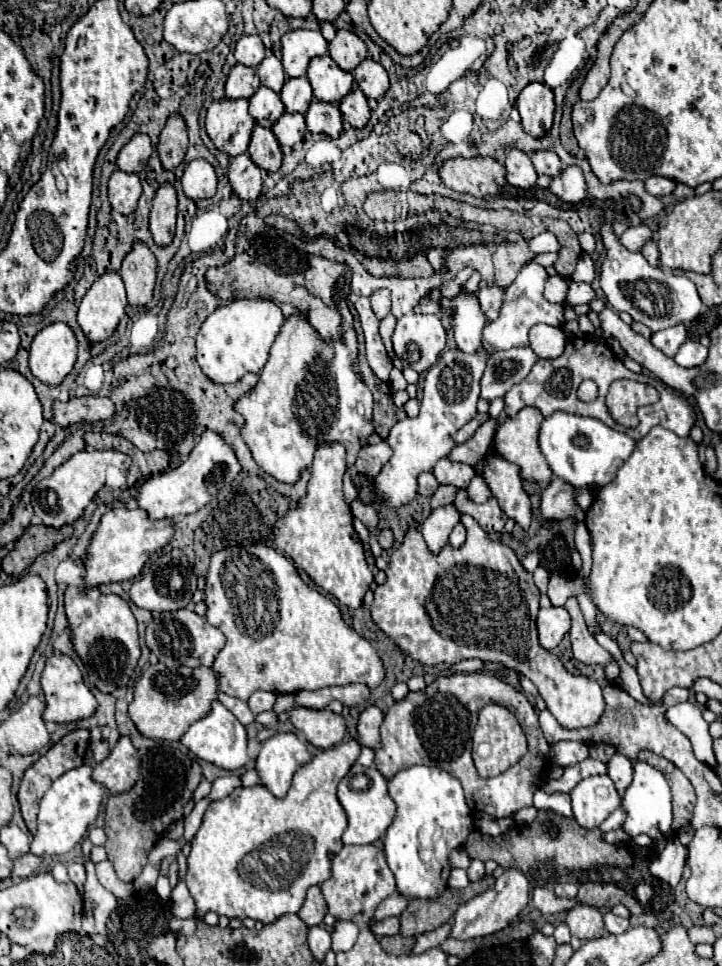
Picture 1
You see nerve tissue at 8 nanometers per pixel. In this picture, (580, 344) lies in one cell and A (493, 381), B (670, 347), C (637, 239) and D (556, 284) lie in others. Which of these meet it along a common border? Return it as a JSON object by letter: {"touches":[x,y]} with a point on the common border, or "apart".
{"A":{"touches":[521,380]},"B":"apart","C":"apart","D":"apart"}

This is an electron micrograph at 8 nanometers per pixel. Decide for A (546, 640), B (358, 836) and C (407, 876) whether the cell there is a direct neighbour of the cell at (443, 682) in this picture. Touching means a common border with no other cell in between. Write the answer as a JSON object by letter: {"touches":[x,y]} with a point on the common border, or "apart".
{"A":"apart","B":{"touches":[381,773]},"C":{"touches":[447,773]}}

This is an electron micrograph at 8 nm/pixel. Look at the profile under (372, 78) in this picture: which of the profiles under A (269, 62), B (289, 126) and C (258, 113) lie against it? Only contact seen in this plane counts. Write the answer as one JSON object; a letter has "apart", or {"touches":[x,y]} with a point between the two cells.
{"A":"apart","B":"apart","C":"apart"}

